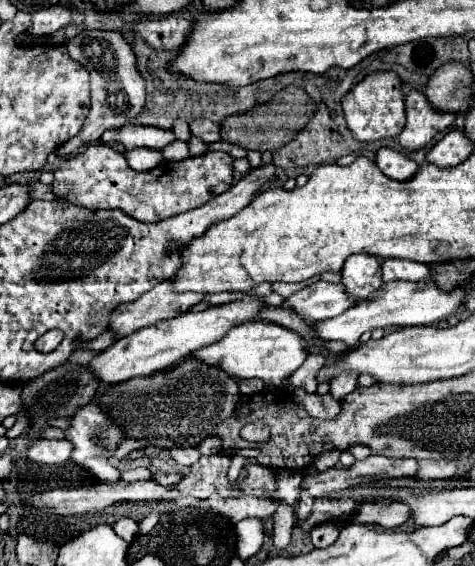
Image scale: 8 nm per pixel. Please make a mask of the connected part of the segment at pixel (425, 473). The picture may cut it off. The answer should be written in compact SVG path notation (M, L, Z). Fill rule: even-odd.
M422 460L416 476L422 480L452 478L452 476L456 476L456 472L458 472L458 466L452 460Z

